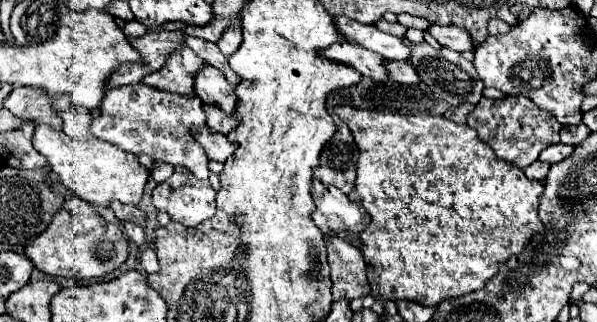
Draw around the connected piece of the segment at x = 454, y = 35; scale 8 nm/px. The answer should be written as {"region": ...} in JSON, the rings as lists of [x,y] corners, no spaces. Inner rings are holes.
{"region":[[[432,24],[428,28],[428,32],[446,48],[450,50],[456,50],[456,52],[466,52],[466,50],[472,50],[472,40],[470,40],[470,34],[464,32],[464,28],[458,28],[454,24],[450,26],[436,26]]]}

